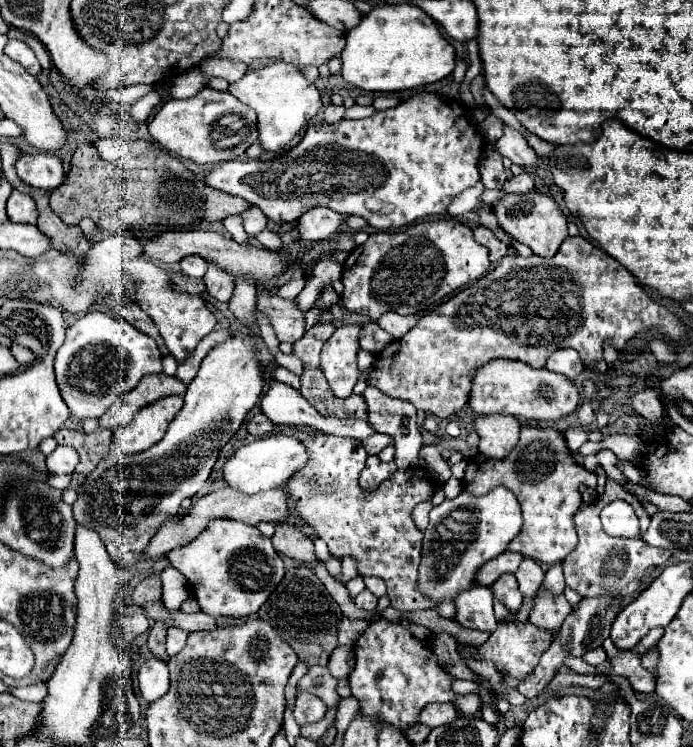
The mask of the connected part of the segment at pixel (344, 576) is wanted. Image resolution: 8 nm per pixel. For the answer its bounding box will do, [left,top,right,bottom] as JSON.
[341,556,357,584]

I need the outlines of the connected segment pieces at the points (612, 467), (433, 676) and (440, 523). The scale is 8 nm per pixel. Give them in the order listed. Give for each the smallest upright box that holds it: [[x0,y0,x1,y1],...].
[[595,450,625,484],[349,622,455,728],[419,486,521,608]]

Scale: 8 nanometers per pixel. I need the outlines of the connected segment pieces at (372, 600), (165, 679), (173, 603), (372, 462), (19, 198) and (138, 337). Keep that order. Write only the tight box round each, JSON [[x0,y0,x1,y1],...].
[[355,590,377,612],[139,660,169,704],[161,562,189,610],[359,456,395,492],[7,192,39,224],[55,312,161,422]]

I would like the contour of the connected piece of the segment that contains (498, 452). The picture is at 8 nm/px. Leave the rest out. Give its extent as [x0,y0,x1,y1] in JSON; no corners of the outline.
[475,416,519,460]

